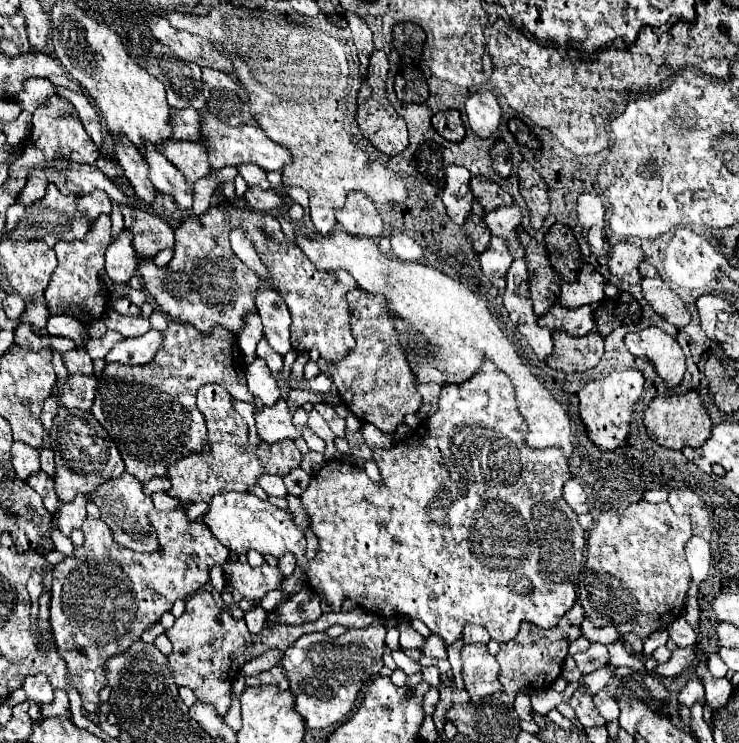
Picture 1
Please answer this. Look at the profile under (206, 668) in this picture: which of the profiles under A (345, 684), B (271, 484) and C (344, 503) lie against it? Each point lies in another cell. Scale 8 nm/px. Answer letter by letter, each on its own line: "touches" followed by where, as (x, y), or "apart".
A: touches (301, 636)
B: apart
C: touches (366, 610)

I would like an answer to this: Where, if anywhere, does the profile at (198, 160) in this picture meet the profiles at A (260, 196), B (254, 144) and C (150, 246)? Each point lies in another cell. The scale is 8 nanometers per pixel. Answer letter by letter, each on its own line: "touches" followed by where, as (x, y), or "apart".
A: apart
B: touches (208, 156)
C: apart

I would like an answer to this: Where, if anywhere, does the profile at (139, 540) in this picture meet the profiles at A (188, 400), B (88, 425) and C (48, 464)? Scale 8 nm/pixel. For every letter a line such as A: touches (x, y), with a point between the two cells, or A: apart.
A: touches (134, 477)
B: touches (107, 482)
C: apart

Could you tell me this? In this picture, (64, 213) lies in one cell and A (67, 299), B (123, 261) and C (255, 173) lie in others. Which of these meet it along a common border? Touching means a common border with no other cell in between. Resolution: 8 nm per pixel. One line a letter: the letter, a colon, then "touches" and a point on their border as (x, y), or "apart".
A: touches (75, 240)
B: apart
C: apart

